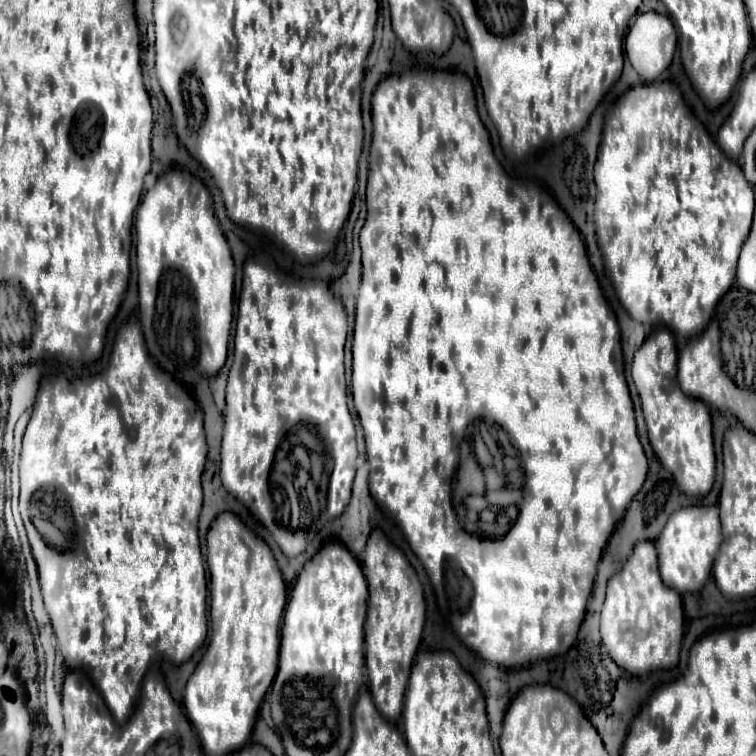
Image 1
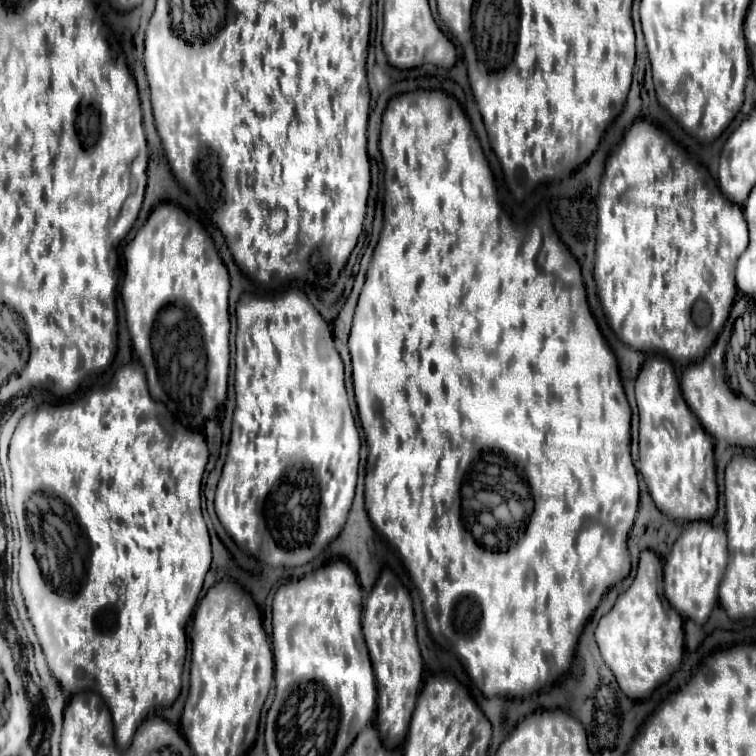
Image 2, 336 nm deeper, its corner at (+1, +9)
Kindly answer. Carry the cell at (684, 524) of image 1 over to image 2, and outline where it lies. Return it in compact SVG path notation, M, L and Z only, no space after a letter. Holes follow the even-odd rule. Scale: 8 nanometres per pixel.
M706 521L688 525L664 561L664 597L682 617L704 625L718 601L718 585L722 581L726 561L726 531L722 527L712 527Z

